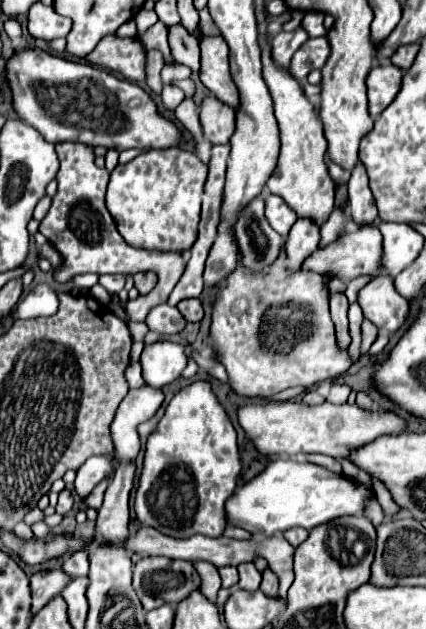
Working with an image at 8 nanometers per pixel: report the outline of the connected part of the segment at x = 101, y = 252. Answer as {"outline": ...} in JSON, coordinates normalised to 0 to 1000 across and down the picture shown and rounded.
{"outline":[[[138,227],[129,231],[129,240],[138,246],[143,256],[143,269],[134,275],[134,310],[124,313],[120,332],[106,342],[106,348],[92,358],[92,367],[115,380],[120,390],[129,390],[138,396],[138,402],[148,405],[148,424],[129,434],[129,444],[138,450],[162,450],[171,437],[190,437],[190,434],[326,434],[326,431],[364,431],[373,437],[373,450],[364,453],[364,459],[345,469],[322,472],[312,482],[298,485],[298,498],[308,510],[340,510],[340,501],[378,485],[392,482],[397,466],[406,463],[406,456],[415,453],[415,447],[425,444],[430,431],[434,431],[434,418],[430,418],[430,405],[425,402],[378,402],[378,399],[345,399],[345,396],[317,396],[308,390],[293,386],[293,380],[279,374],[279,367],[270,364],[270,351],[256,342],[251,329],[246,329],[246,294],[256,291],[256,272],[251,269],[232,269],[223,262],[223,243],[218,234],[200,234],[195,227]]]}

